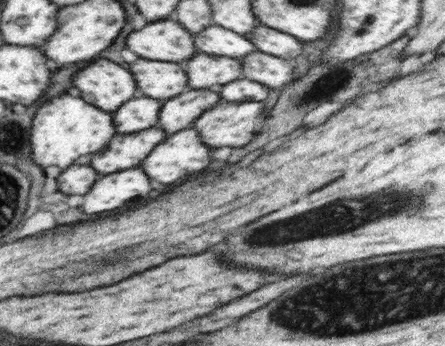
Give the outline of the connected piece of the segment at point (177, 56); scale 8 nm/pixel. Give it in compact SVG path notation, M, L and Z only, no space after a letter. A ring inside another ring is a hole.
M173 20L146 24L126 38L126 46L142 58L162 62L182 62L196 54L192 34Z

